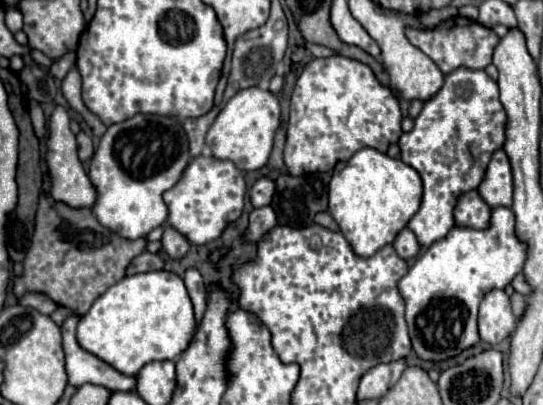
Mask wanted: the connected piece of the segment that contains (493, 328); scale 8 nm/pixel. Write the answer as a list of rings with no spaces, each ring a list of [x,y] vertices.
[[[491,290],[485,294],[479,306],[479,334],[483,342],[499,344],[517,326],[517,318],[511,312],[509,296],[503,290]]]

